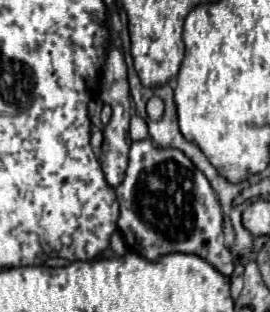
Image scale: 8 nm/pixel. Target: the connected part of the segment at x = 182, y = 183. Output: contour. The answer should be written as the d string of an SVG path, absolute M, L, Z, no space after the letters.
M150 140L134 142L130 166L122 186L116 190L120 204L118 230L130 252L148 260L170 252L186 252L204 258L220 274L232 276L234 258L224 244L224 214L218 194L208 178L176 148L158 148Z

